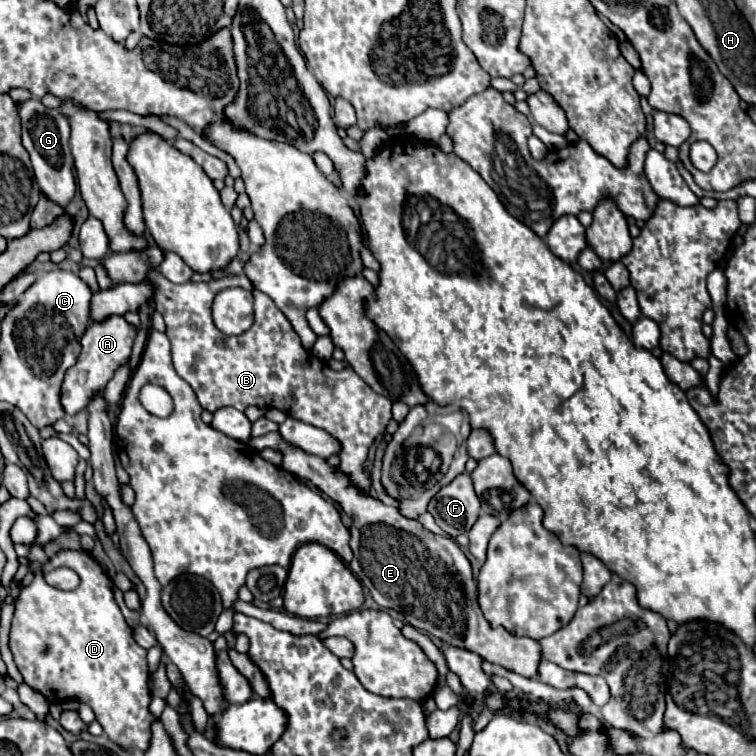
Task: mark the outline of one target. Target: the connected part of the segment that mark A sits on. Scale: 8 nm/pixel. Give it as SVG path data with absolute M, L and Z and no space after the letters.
M111 316L107 322L91 324L81 336L81 354L77 362L67 370L65 382L61 388L61 404L67 416L75 416L85 410L95 394L105 390L105 384L113 378L115 370L123 366L131 356L131 346L137 336L137 328L131 326L123 316Z

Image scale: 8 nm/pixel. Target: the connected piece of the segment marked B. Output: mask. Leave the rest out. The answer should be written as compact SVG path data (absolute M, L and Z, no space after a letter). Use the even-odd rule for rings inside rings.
M151 270L147 280L155 282L155 310L163 314L167 324L175 370L191 384L205 410L215 412L229 404L237 410L245 410L247 406L277 408L291 418L329 432L341 444L335 470L347 474L355 488L369 494L371 478L365 472L365 462L375 438L385 432L385 426L391 420L389 398L373 392L351 366L335 372L325 360L305 350L285 314L267 294L255 290L245 274L223 276L199 284L173 284L157 270ZM233 286L249 288L255 296L255 324L239 336L219 332L211 318L215 294Z

